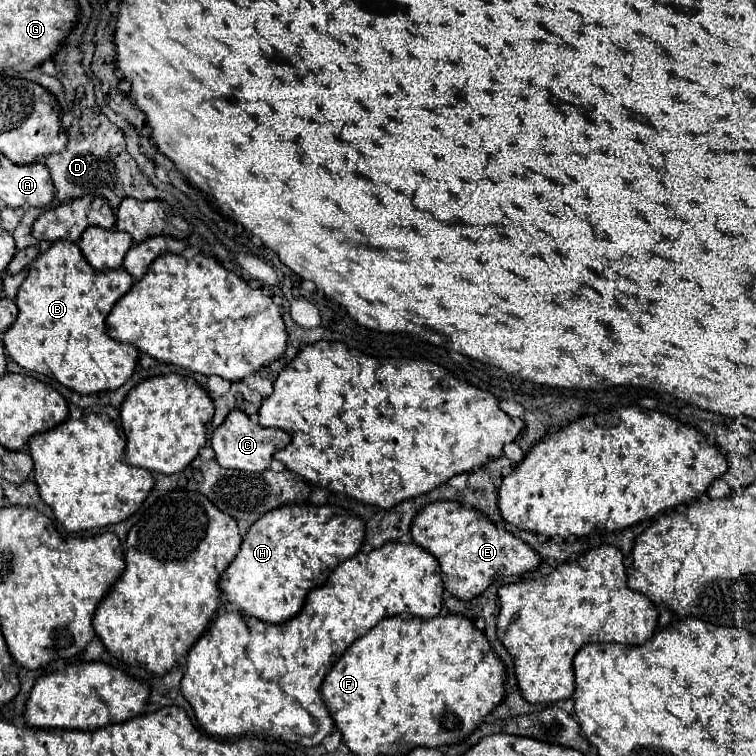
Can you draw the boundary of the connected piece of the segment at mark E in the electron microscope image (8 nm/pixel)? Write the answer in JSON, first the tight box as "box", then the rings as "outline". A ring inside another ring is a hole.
{"box":[410,501,540,601],"outline":[[[458,501],[428,503],[414,517],[410,531],[414,543],[438,559],[446,591],[462,601],[480,595],[496,577],[522,575],[540,565],[538,555],[524,541],[498,529],[484,513],[466,509]]]}

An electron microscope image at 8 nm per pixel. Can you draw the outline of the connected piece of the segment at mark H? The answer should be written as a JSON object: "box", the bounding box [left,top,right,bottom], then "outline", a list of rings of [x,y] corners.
{"box":[218,505,364,623],"outline":[[[284,505],[262,515],[246,533],[242,549],[220,575],[218,587],[228,603],[244,615],[266,623],[292,619],[306,595],[322,585],[340,561],[358,553],[364,539],[364,523],[340,507]]]}

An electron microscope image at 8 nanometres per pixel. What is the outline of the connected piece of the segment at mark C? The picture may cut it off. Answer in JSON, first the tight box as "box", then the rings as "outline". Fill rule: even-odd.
{"box":[210,409,292,473],"outline":[[[234,409],[234,411],[228,413],[226,421],[212,433],[210,445],[212,445],[214,453],[216,453],[218,465],[222,465],[226,469],[238,469],[238,471],[256,473],[256,471],[268,469],[274,451],[284,449],[290,443],[290,439],[292,437],[286,431],[260,427],[258,423],[252,423],[246,413],[242,413],[240,409]]]}

